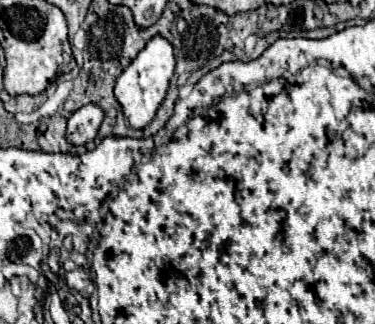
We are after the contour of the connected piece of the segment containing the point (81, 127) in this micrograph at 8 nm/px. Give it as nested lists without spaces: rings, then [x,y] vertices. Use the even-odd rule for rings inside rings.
[[[88,103],[72,113],[68,119],[68,141],[74,145],[86,145],[98,133],[104,119],[104,111],[96,103]]]

